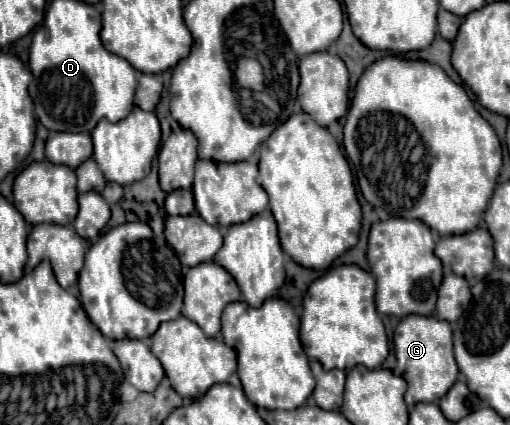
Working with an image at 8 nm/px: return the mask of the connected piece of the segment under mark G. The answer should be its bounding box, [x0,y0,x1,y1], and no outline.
[393,314,459,406]

